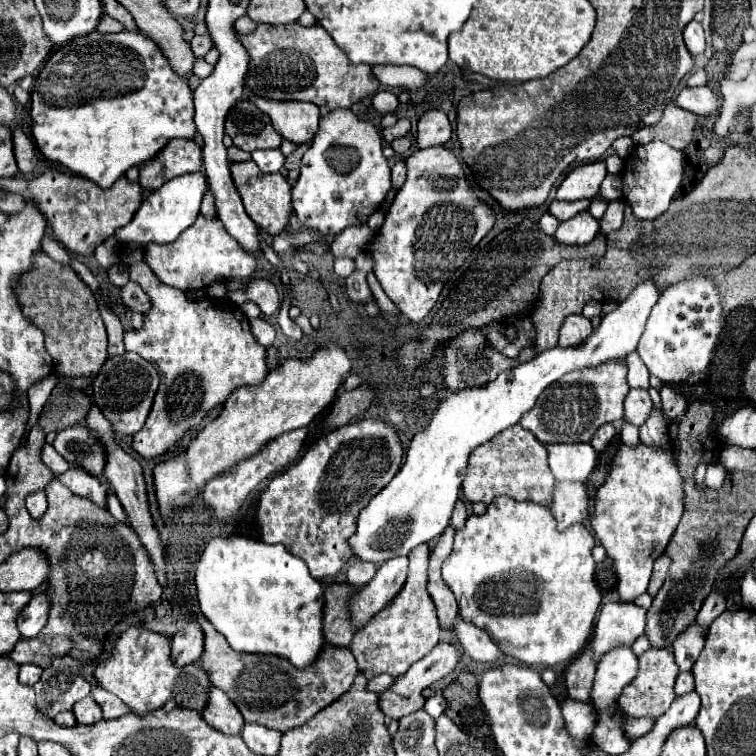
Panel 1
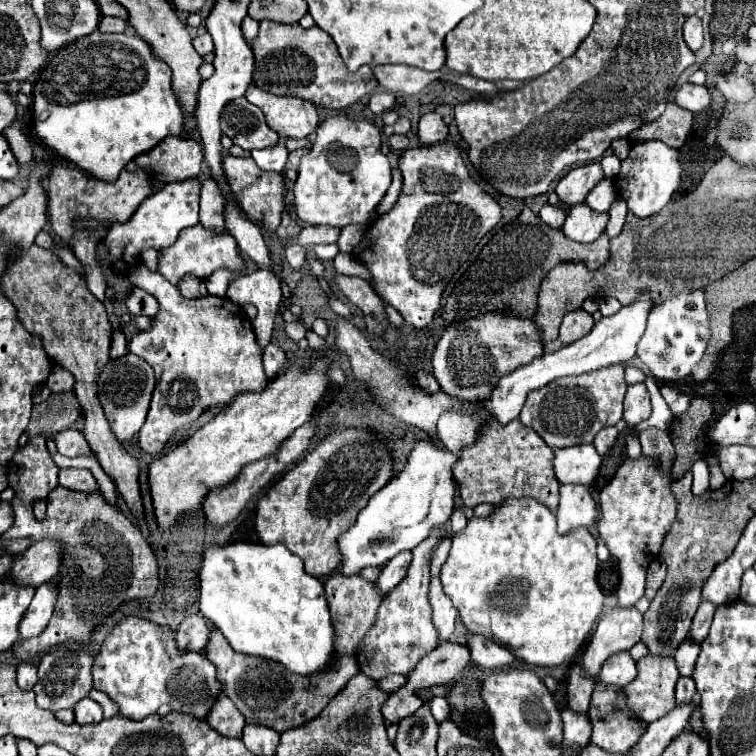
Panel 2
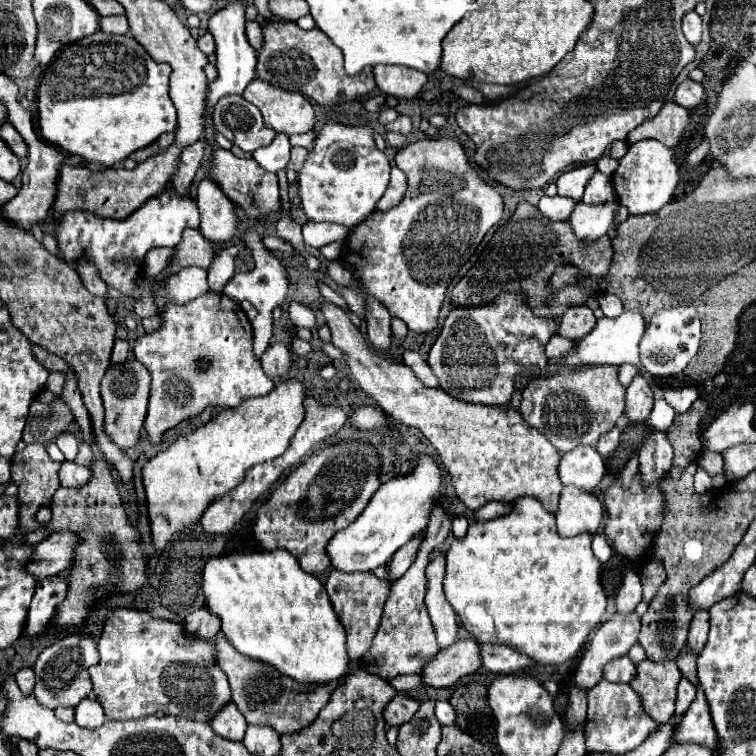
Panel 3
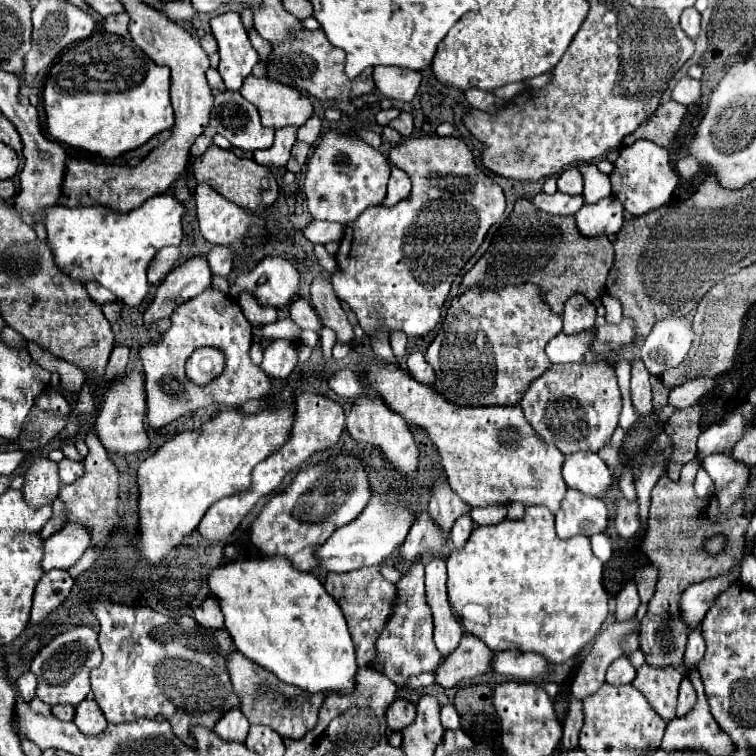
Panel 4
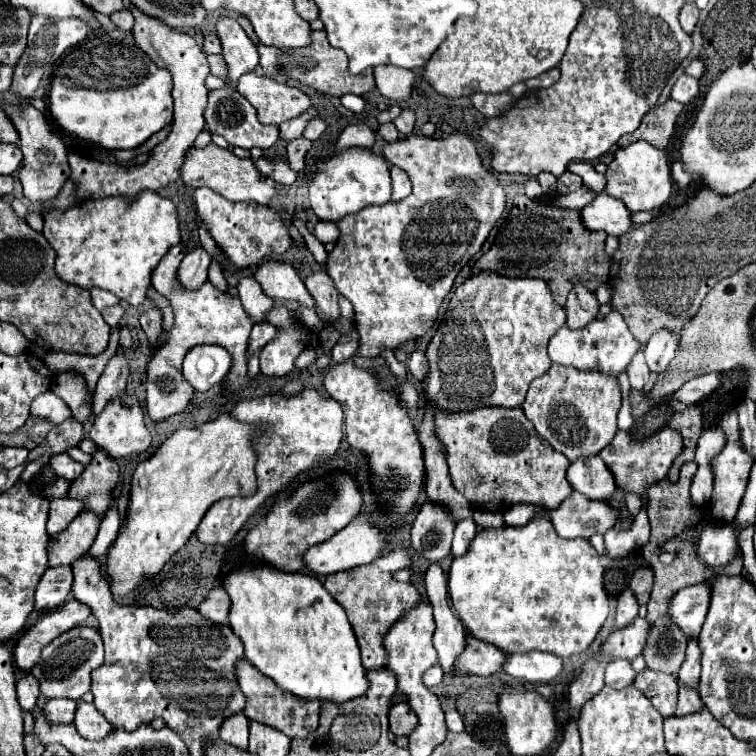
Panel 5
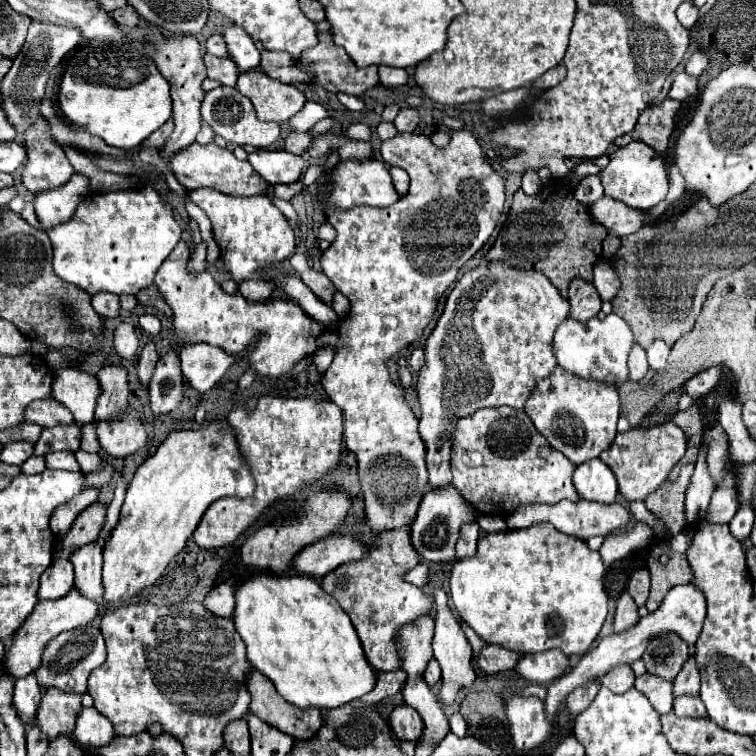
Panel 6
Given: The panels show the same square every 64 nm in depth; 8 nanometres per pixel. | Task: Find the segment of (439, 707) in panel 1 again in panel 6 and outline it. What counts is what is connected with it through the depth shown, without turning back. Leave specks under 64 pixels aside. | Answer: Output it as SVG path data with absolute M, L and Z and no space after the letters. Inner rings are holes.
M460 714L450 716L450 730L452 730L458 738L468 736L468 726L466 726L466 722L464 722L464 718L462 718Z

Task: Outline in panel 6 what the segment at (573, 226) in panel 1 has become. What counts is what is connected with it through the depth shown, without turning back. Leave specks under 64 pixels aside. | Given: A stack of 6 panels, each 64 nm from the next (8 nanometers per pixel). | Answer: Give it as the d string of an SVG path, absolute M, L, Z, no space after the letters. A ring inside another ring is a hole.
M608 196L600 198L600 202L590 204L590 212L594 214L596 222L604 224L610 234L614 236L628 236L648 224L648 212L628 208L622 202L616 202Z

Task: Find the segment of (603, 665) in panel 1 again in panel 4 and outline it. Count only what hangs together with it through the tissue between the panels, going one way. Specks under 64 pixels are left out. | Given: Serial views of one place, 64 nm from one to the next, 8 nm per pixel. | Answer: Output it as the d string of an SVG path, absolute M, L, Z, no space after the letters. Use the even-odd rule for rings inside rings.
M620 656L618 660L614 660L610 666L608 666L608 672L606 672L606 682L612 684L612 686L622 686L622 684L630 684L636 676L636 670L634 666L630 664L628 658Z

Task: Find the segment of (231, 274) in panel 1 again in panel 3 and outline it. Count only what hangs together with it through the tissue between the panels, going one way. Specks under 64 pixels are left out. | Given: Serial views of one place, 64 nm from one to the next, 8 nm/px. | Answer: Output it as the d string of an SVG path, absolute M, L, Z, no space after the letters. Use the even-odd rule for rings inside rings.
M188 228L188 230L184 230L180 246L176 246L176 252L172 256L172 264L168 266L168 272L174 274L184 266L208 268L214 252L216 250L214 250L212 242L208 242L198 230Z

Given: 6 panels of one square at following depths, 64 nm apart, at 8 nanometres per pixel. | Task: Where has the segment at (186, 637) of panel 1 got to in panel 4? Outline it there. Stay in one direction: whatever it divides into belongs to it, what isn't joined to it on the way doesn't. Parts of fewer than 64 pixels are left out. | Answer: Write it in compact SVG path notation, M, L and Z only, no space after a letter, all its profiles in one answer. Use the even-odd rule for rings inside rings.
M208 596L196 610L194 620L204 628L224 628L224 614L220 610L220 602Z

